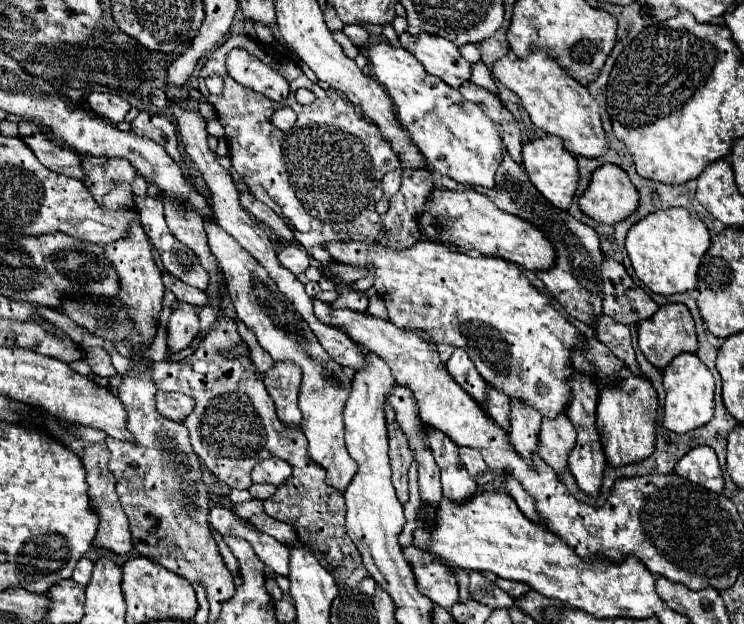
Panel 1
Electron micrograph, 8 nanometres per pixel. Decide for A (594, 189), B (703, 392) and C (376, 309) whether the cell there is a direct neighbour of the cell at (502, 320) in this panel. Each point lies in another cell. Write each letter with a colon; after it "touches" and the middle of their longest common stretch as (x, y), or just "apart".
A: apart
B: apart
C: touches (384, 305)

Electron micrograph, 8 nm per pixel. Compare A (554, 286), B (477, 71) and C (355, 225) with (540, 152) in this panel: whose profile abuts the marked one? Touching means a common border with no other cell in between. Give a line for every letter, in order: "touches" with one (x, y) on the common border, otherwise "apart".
A: touches (540, 191)
B: apart
C: apart

